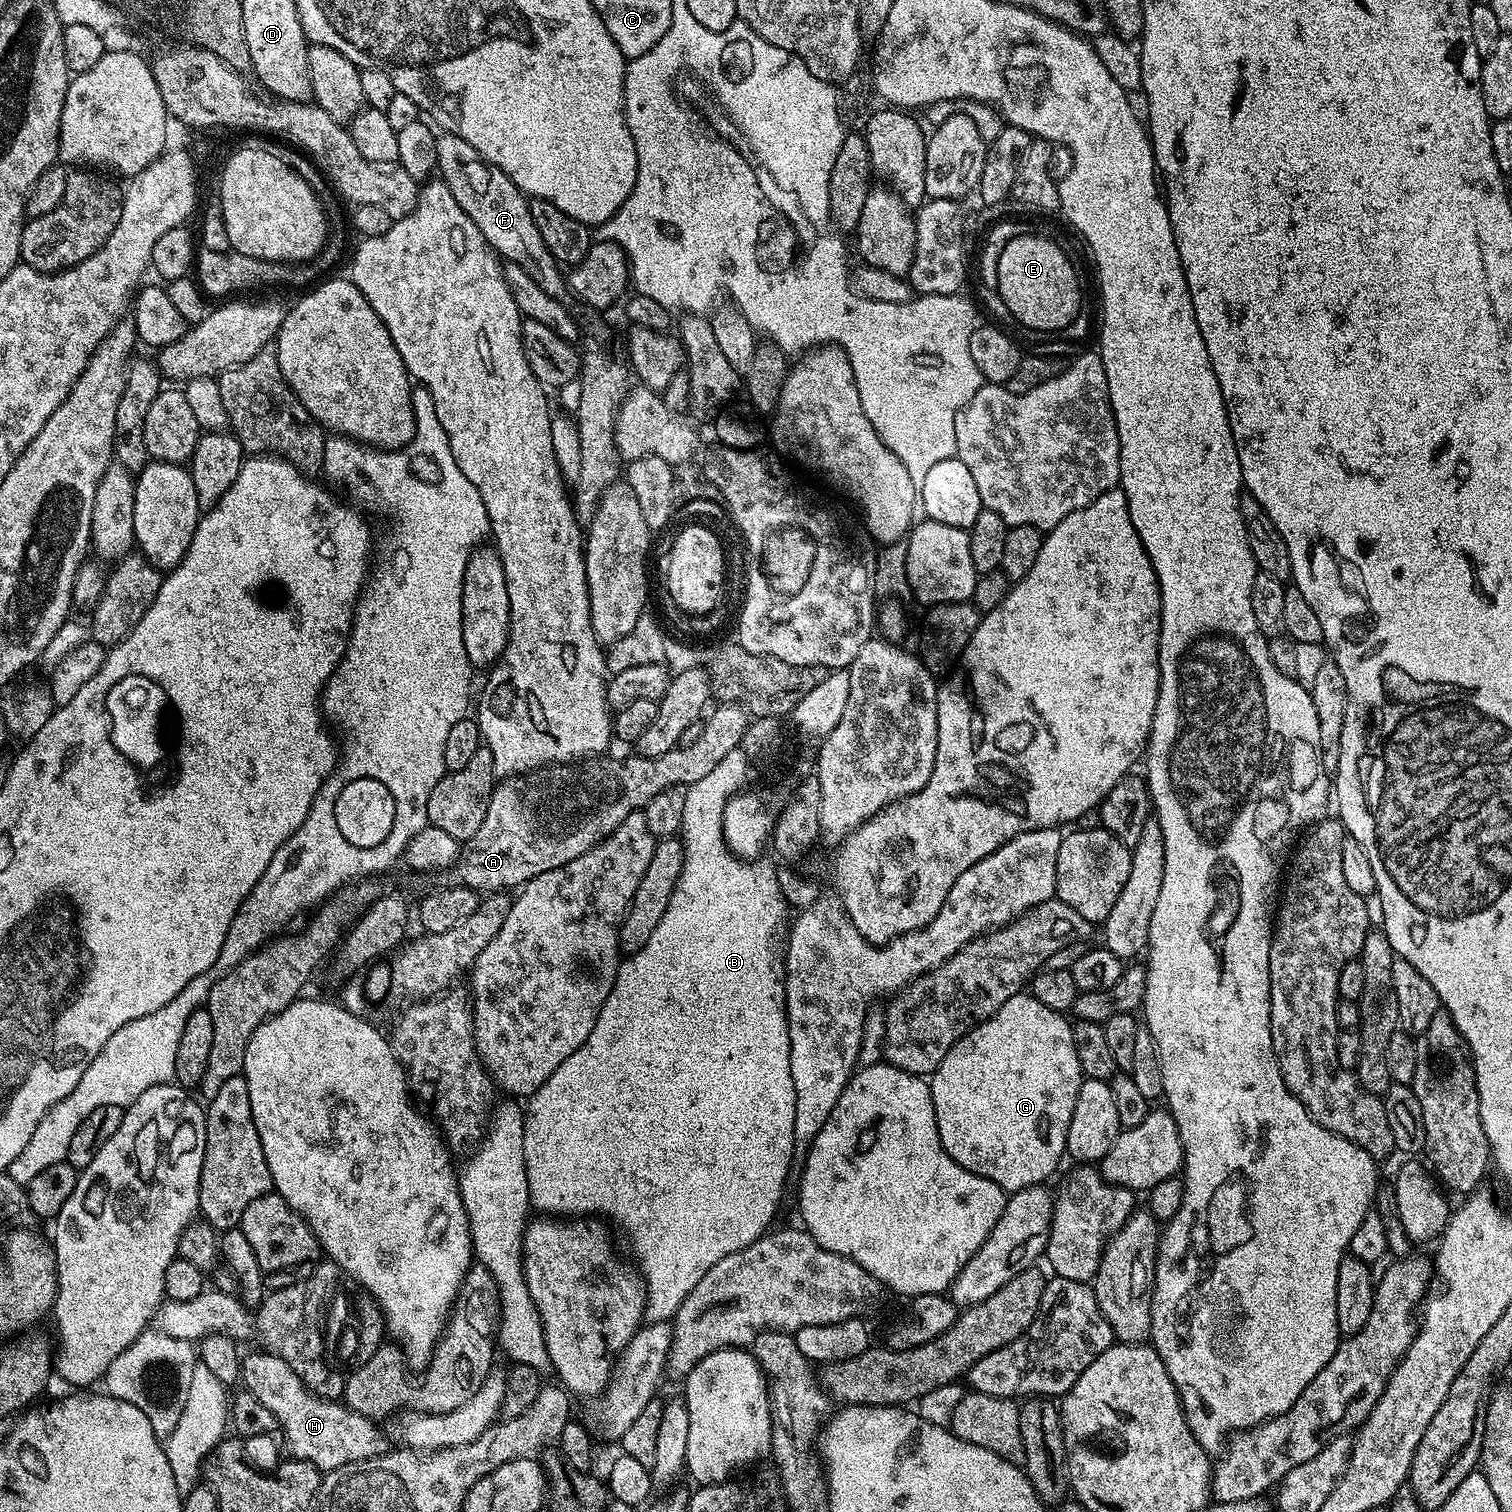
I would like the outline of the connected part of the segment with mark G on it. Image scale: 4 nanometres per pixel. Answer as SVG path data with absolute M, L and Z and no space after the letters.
M1030 994L1010 998L990 1019L985 1020L983 1024L977 1024L972 1031L967 1032L948 1051L946 1058L942 1058L942 1062L932 1073L930 1087L934 1102L934 1118L938 1126L938 1138L946 1150L946 1154L950 1154L950 1158L954 1158L954 1162L958 1162L958 1166L970 1170L975 1176L981 1176L994 1182L998 1187L1004 1189L1005 1193L1011 1194L1035 1184L1044 1184L1055 1174L1060 1159L1065 1159L1070 1118L1074 1118L1074 1102L1078 1102L1078 1090L1085 1078L1082 1066L1078 1062L1078 1050L1074 1046L1074 1034L1069 1017L1065 1013L1050 1010L1050 1006L1042 1006L1042 1002L1038 1002L1038 998L1034 998Z

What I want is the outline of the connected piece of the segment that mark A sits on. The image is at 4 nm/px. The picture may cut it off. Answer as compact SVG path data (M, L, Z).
M720 704L717 709L712 717L708 716L704 720L704 732L698 742L677 746L658 757L632 754L628 761L585 758L571 766L545 766L535 773L534 778L521 779L517 788L512 782L501 783L492 793L486 818L478 834L467 841L466 851L447 869L447 883L472 888L478 894L504 892L508 888L519 889L538 874L566 866L566 862L574 862L574 858L586 854L594 845L601 844L611 832L622 826L622 822L626 822L626 818L630 818L630 814L648 805L654 794L662 794L662 790L675 784L687 786L700 781L705 774L710 774L710 770L714 770L714 766L718 766L718 762L722 762L722 758L726 758L726 754L730 754L730 750L743 745L744 731L750 723L748 713L736 704Z

